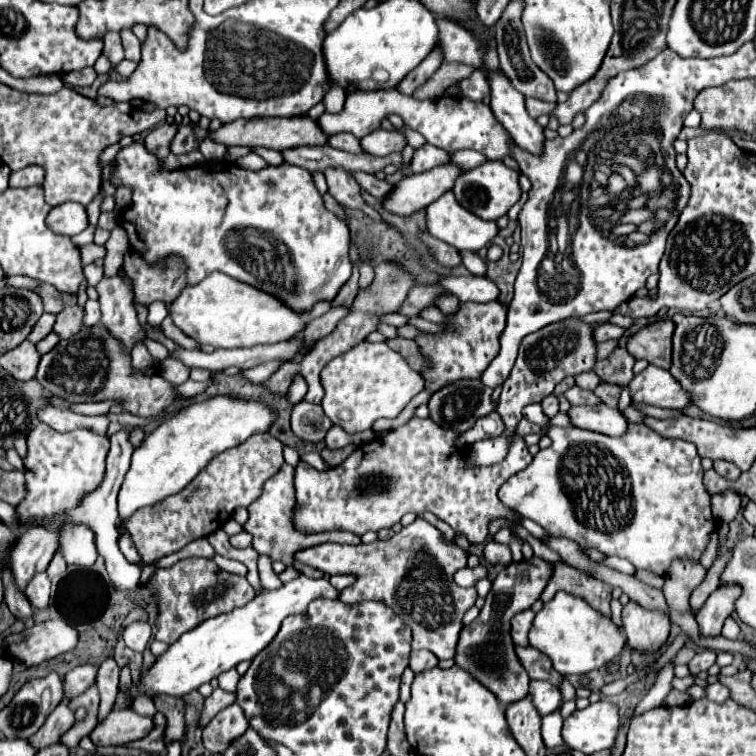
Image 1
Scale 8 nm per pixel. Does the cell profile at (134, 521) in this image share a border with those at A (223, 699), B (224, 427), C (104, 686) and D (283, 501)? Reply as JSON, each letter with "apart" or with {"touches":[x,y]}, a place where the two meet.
{"A":"apart","B":{"touches":[195,475]},"C":"apart","D":{"touches":[263,486]}}

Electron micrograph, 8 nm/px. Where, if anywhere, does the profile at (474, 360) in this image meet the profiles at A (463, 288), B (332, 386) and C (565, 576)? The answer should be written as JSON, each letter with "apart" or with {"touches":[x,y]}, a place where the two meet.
{"A":{"touches":[479,302]},"B":{"touches":[422,378]},"C":"apart"}

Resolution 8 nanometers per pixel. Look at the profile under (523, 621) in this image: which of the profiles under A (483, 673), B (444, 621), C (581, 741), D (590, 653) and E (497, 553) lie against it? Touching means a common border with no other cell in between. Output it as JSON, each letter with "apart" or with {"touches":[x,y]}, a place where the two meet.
{"A":{"touches":[510,625]},"B":"apart","C":"apart","D":{"touches":[529,630]},"E":"apart"}

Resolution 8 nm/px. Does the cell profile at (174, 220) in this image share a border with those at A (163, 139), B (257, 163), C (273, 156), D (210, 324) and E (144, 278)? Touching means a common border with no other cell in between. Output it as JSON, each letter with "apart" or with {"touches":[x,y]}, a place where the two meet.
{"A":{"touches":[152,152]},"B":{"touches":[250,169]},"C":{"touches":[276,166]},"D":{"touches":[252,286]},"E":{"touches":[166,259]}}

